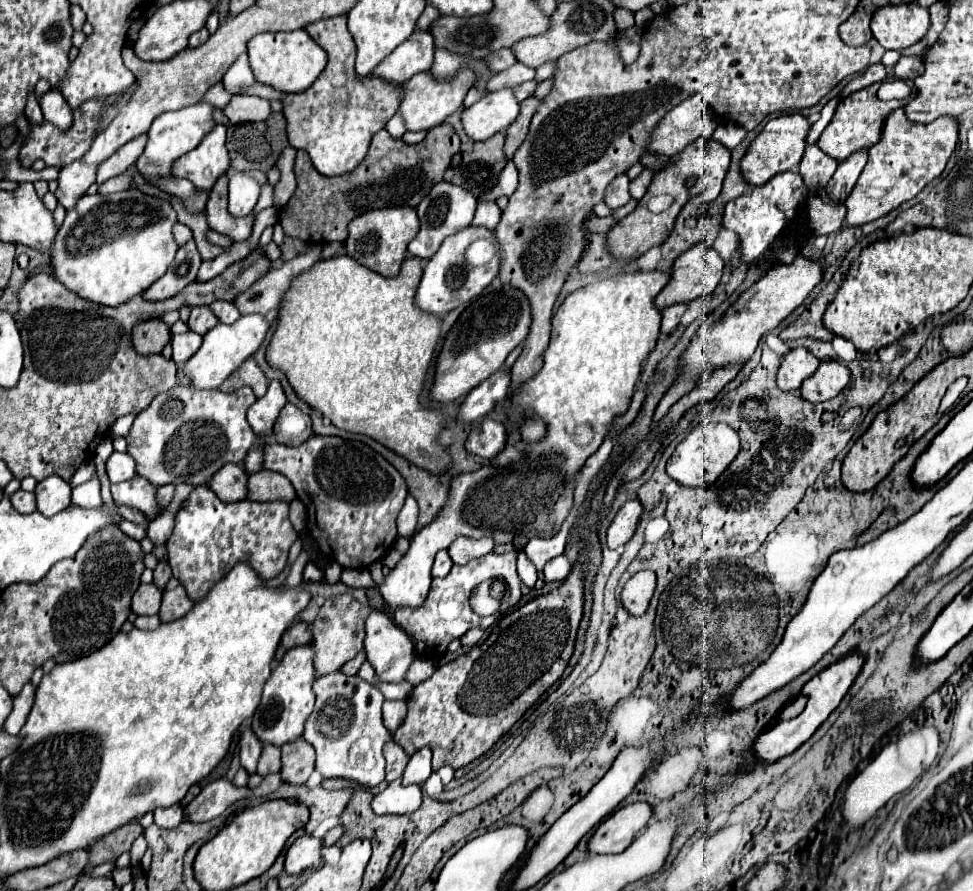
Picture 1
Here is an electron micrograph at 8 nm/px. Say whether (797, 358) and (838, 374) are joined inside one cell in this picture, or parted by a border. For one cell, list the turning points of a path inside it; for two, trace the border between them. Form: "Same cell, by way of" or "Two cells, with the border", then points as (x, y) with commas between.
Two cells, with the border (799, 390), (800, 385), (816, 372), (821, 361)

